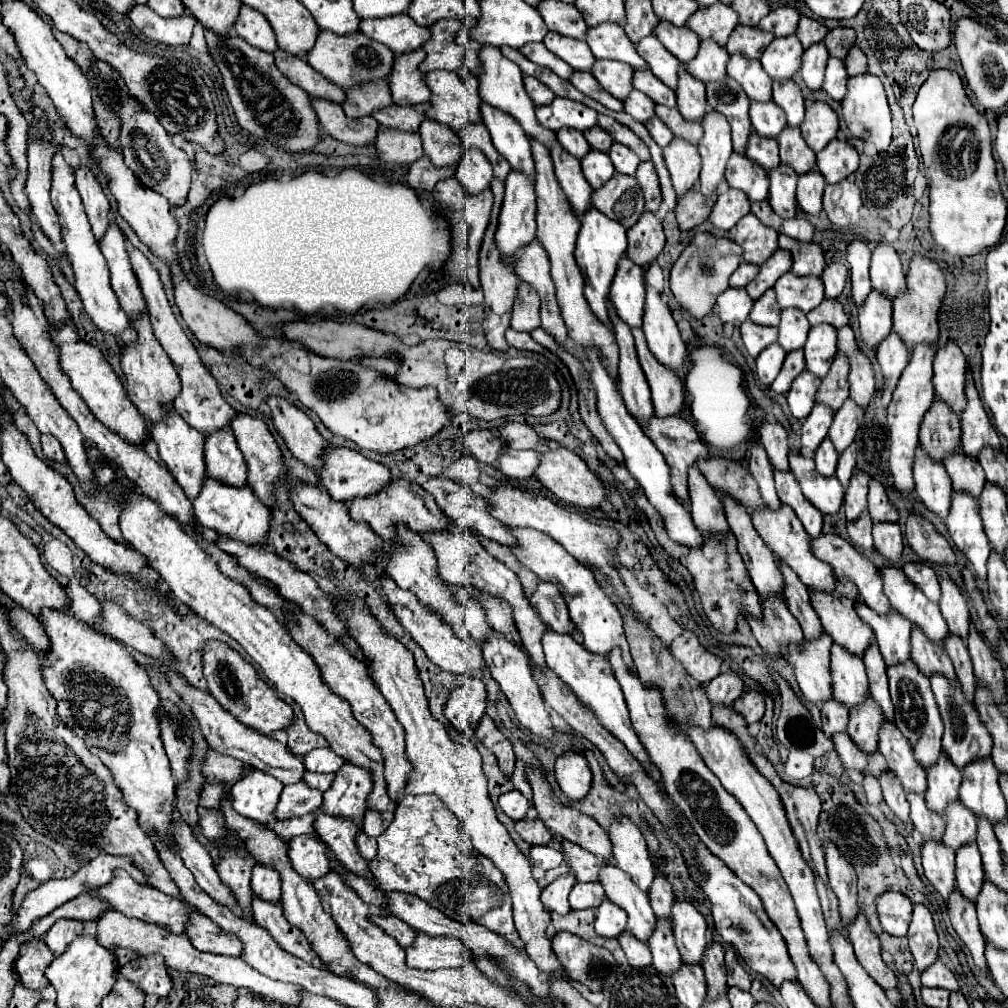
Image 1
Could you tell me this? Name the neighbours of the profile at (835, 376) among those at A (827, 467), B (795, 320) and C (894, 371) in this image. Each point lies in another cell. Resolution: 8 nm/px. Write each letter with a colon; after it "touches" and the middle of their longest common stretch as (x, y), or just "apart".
A: apart
B: apart
C: apart

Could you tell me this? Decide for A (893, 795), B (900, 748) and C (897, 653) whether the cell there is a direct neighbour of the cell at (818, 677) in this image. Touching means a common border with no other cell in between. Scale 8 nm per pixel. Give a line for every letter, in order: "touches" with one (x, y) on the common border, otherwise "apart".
A: apart
B: apart
C: apart

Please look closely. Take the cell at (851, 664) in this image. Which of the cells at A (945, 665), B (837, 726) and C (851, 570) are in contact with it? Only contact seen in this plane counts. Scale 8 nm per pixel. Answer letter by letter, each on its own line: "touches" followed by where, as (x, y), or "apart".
A: apart
B: touches (841, 703)
C: apart

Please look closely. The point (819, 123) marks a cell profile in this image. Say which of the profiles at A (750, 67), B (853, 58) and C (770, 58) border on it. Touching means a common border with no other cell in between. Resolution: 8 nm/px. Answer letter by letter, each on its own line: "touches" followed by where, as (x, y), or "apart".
A: apart
B: apart
C: apart

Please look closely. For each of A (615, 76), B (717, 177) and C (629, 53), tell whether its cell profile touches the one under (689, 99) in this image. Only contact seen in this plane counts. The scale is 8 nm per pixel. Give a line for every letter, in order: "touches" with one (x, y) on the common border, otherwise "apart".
A: apart
B: touches (704, 116)
C: apart

